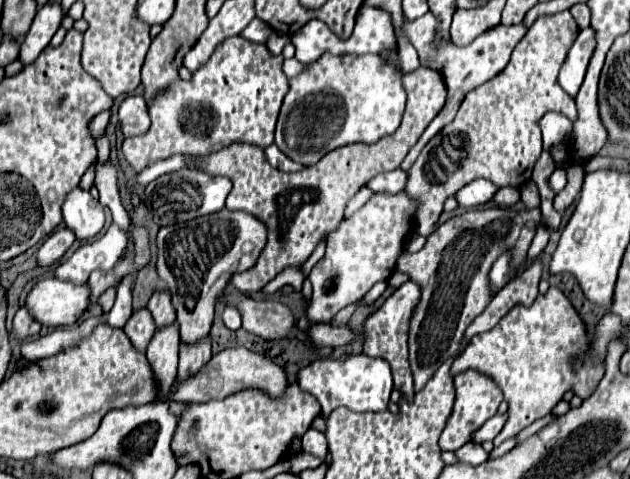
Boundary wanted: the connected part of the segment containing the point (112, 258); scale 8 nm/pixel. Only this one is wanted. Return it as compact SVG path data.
M112 224L102 238L82 244L80 248L74 250L74 254L66 262L58 264L54 276L58 280L72 282L76 286L86 284L92 270L108 272L116 266L118 258L126 248L126 240L128 240L126 232L122 232L118 226Z

